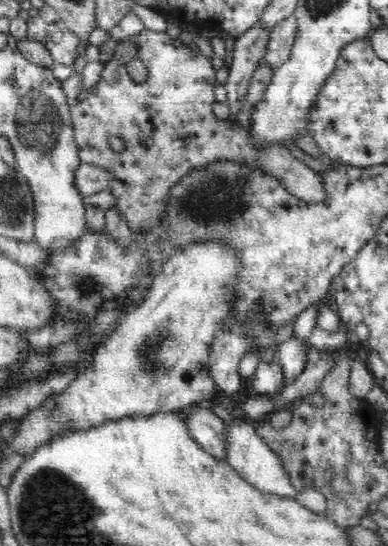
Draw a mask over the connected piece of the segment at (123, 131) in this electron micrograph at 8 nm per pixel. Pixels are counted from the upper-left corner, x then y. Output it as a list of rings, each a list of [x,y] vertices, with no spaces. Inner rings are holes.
[[[144,29],[140,34],[122,40],[117,46],[115,54],[101,73],[96,85],[88,91],[84,100],[76,98],[71,104],[71,120],[80,164],[98,165],[113,172],[115,180],[108,189],[115,194],[114,207],[124,215],[134,234],[145,233],[153,226],[160,224],[165,213],[165,204],[169,195],[169,188],[180,182],[182,176],[188,176],[192,170],[204,170],[210,161],[230,159],[250,165],[262,165],[263,171],[274,176],[281,186],[294,197],[308,203],[317,203],[325,199],[324,183],[318,174],[296,159],[286,147],[274,143],[267,147],[256,147],[250,135],[250,127],[244,128],[230,119],[218,120],[213,114],[212,104],[216,102],[214,86],[216,86],[216,71],[211,58],[201,52],[195,52],[182,44],[178,38],[170,38],[166,33]],[[138,58],[148,67],[148,79],[139,84],[130,78],[127,63]],[[110,136],[118,136],[125,142],[122,152],[115,152],[108,144]]]

